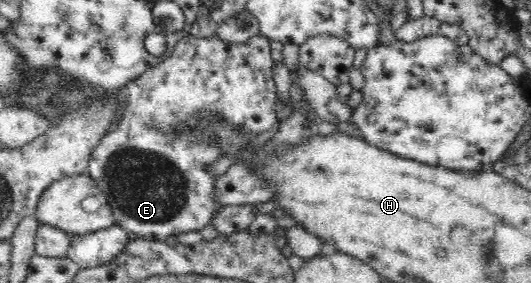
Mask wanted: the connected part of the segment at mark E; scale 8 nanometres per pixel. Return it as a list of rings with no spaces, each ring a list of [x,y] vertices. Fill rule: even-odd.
[[[260,33],[245,43],[225,42],[220,37],[198,38],[191,34],[182,37],[175,49],[151,70],[138,79],[127,83],[125,113],[118,126],[101,138],[91,150],[87,173],[99,184],[108,199],[113,218],[121,227],[139,233],[148,240],[165,240],[170,235],[188,231],[201,231],[217,212],[212,191],[216,179],[210,174],[210,165],[219,159],[219,153],[203,137],[187,140],[172,133],[171,127],[185,123],[188,116],[201,110],[219,112],[235,126],[245,126],[259,135],[277,123],[277,86],[274,81],[274,67],[269,38]]]

